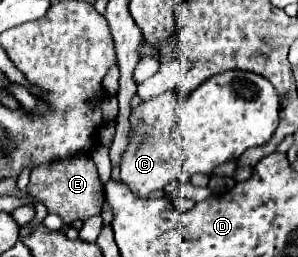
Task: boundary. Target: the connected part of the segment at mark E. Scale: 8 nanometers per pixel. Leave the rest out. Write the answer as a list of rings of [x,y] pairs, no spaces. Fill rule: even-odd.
[[[78,154],[72,160],[58,160],[56,164],[40,166],[31,172],[28,194],[46,204],[50,214],[58,214],[66,224],[74,220],[88,220],[90,216],[100,214],[104,202],[104,188],[100,186],[96,166],[90,156]]]

